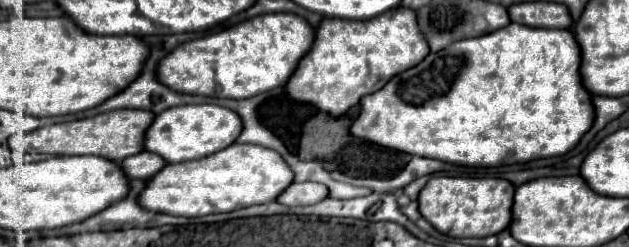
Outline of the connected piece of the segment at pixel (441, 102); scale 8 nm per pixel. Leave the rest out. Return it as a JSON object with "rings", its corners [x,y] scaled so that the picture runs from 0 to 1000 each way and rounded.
{"rings":[[[824,93],[677,223],[665,263],[626,304],[604,368],[576,393],[572,433],[572,466],[556,506],[563,555],[649,628],[738,676],[795,676],[897,628],[919,587],[944,490],[938,377],[922,328],[922,206],[911,130]]]}

